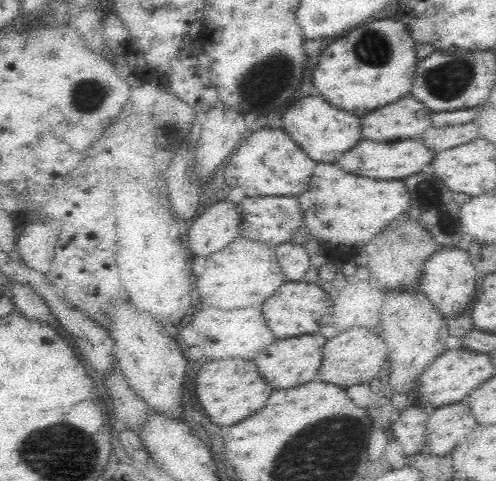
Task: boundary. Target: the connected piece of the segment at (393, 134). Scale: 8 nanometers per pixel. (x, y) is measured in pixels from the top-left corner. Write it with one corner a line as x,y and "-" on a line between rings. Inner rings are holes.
411,95
360,117
360,134
379,143
412,139
430,126
432,111

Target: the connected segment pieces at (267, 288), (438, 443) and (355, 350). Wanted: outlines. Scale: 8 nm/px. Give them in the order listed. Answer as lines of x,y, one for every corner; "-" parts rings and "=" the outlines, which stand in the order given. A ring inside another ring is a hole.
242,235
236,237
220,252
214,252
206,258
206,270
200,274
197,270
194,280
194,290
216,308
232,310
244,306
258,306
268,296
272,296
284,284
284,273
279,264
276,264
275,248
264,242
256,242
=
465,401
429,410
425,447
436,456
451,453
474,430
472,420
474,416
=
353,326
341,332
328,331
328,339
323,348
322,364
316,378
328,384
336,384
343,389
354,384
377,384
387,367
387,346
379,331

